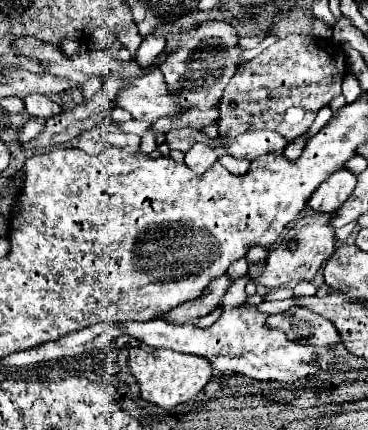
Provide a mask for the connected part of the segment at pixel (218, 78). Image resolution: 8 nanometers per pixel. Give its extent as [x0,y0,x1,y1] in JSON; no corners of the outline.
[141,21,243,153]

